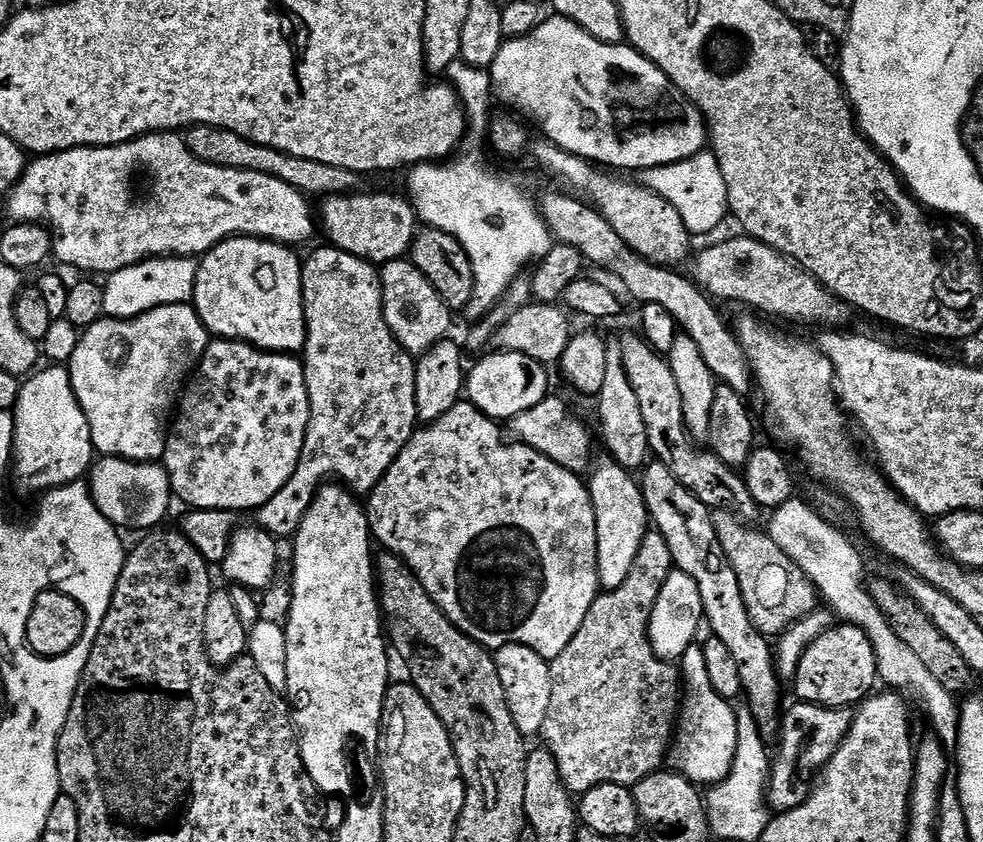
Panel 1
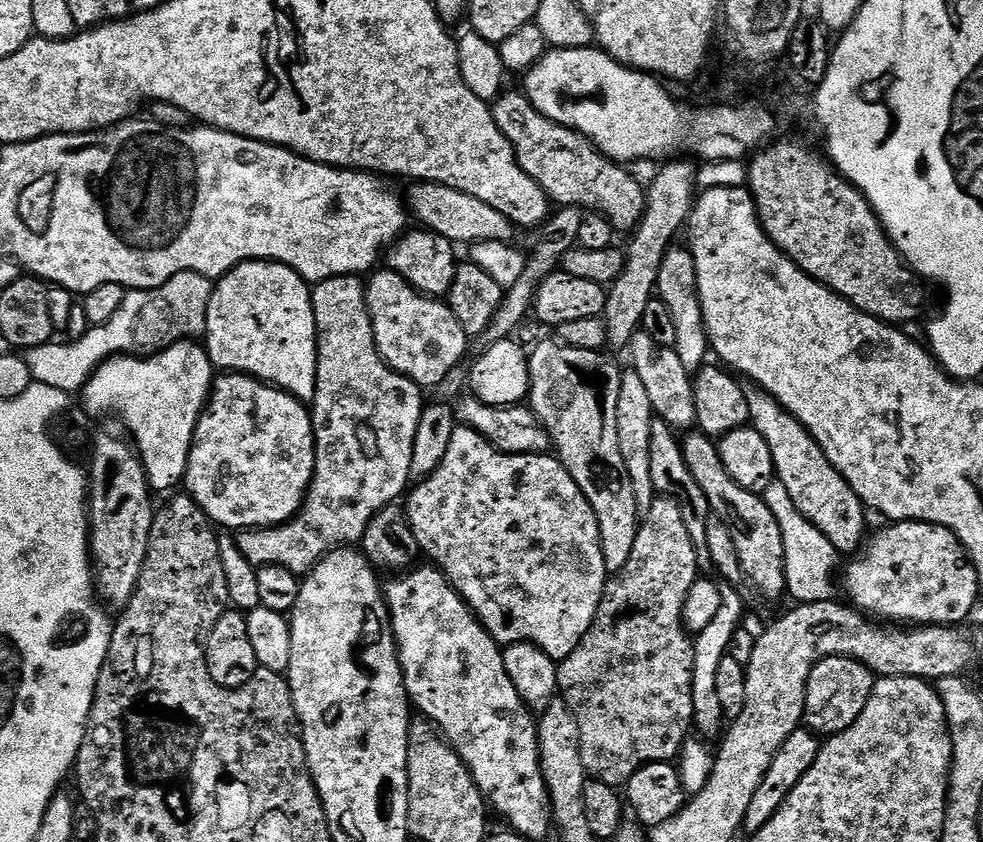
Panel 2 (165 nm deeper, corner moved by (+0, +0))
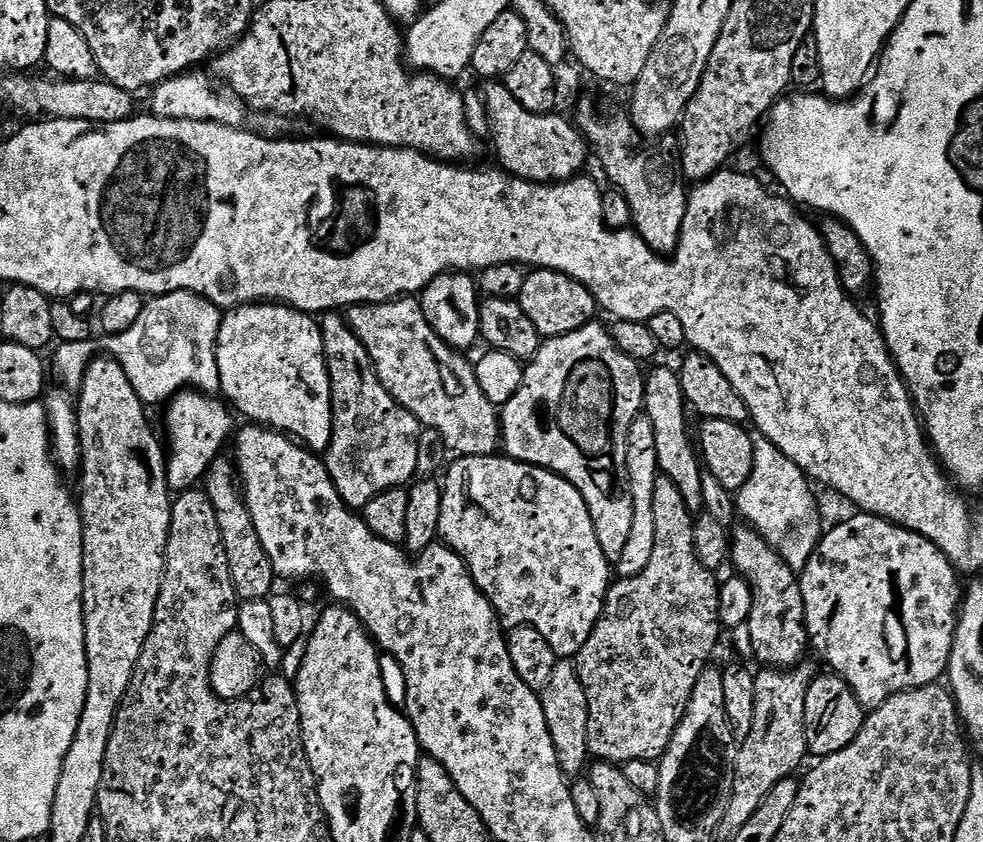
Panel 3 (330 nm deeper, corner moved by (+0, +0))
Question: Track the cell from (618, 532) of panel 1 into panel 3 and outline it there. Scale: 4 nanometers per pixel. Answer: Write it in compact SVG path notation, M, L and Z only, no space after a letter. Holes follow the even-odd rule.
M593 322L582 326L578 330L574 330L565 336L554 336L545 339L536 357L524 368L524 377L522 378L522 386L514 394L514 398L510 398L510 402L506 402L502 406L502 411L498 416L498 432L502 437L502 452L510 460L517 460L523 464L533 464L539 468L549 468L552 472L557 472L563 480L569 480L570 483L577 488L582 495L586 506L590 510L590 518L594 522L594 530L600 539L602 550L609 554L618 554L622 550L622 546L626 546L626 541L630 539L630 526L634 521L634 510L632 509L632 495L628 493L628 471L626 470L626 438L628 431L637 417L642 414L644 407L644 383L645 373L640 373L641 365L623 353L616 345L615 339L611 331L607 327L603 328L599 322Z

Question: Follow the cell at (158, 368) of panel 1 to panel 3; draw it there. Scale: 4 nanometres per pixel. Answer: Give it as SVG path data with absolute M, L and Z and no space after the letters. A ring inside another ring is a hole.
M199 390L177 392L167 401L166 407L168 407L168 440L166 436L168 487L182 493L195 489L207 476L208 467L223 453L220 451L223 450L224 443L227 440L229 443L234 432L233 413L226 407L223 399Z

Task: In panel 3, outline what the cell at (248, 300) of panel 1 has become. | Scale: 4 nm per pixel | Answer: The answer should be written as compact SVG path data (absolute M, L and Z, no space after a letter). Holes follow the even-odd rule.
M279 302L242 304L223 313L218 338L216 361L223 399L249 421L274 428L295 438L317 454L327 453L332 437L332 387L324 361L324 339L319 323L309 313L299 312Z

